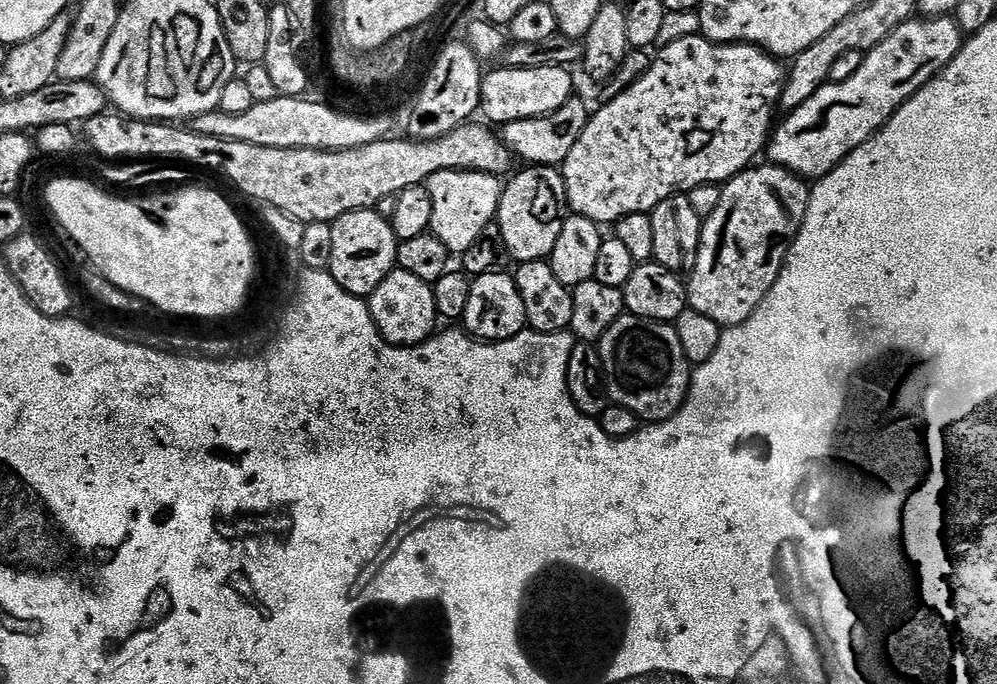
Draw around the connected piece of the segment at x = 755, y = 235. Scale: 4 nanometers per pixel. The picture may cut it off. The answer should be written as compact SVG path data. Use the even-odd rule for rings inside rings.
M764 162L761 168L756 167L745 168L721 187L718 210L703 221L696 265L686 280L688 308L698 314L706 314L706 318L714 318L714 322L718 322L724 330L746 322L746 318L758 310L766 294L770 294L808 209L810 188L801 177L771 162Z

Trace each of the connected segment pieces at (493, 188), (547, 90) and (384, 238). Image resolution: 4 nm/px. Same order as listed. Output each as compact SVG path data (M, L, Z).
M446 170L430 177L426 182L426 186L430 190L430 202L434 202L434 218L432 219L430 231L433 236L436 236L442 242L442 246L448 248L449 253L463 254L470 250L486 226L497 219L500 210L500 193L502 191L502 180L499 176L492 176L488 172Z
M552 64L541 68L499 67L493 72L485 71L481 82L479 111L482 116L484 114L483 119L493 125L503 126L519 120L549 116L557 112L567 100L573 99L572 76L567 67L555 68Z
M375 210L348 212L332 224L334 230L334 250L330 253L327 271L349 292L361 298L372 295L374 290L397 267L397 239L392 229L391 219L382 217Z

